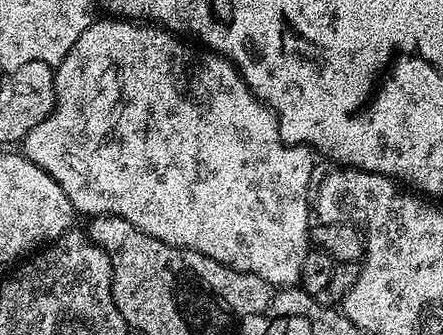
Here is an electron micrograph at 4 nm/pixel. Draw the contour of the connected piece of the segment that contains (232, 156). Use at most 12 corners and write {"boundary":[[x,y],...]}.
{"boundary":[[101,16],[19,143],[114,214],[300,283],[315,154],[232,62]]}

